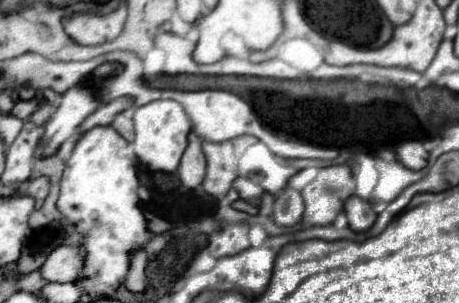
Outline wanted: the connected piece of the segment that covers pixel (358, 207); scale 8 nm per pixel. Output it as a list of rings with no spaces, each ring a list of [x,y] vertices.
[[[351,196],[345,200],[345,214],[349,220],[349,228],[353,228],[355,232],[369,230],[377,218],[371,204],[359,196]]]

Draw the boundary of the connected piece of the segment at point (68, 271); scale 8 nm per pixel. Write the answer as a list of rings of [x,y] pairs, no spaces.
[[[59,246],[55,248],[47,262],[43,264],[41,272],[43,278],[49,282],[73,282],[81,276],[83,266],[85,266],[85,246]]]

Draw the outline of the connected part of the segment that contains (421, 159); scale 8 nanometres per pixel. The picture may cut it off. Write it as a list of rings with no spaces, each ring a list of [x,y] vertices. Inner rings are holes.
[[[407,140],[407,142],[401,142],[397,148],[395,148],[397,156],[399,156],[399,162],[411,170],[421,170],[427,166],[427,156],[429,152],[425,152],[425,146],[419,142],[419,140]]]

